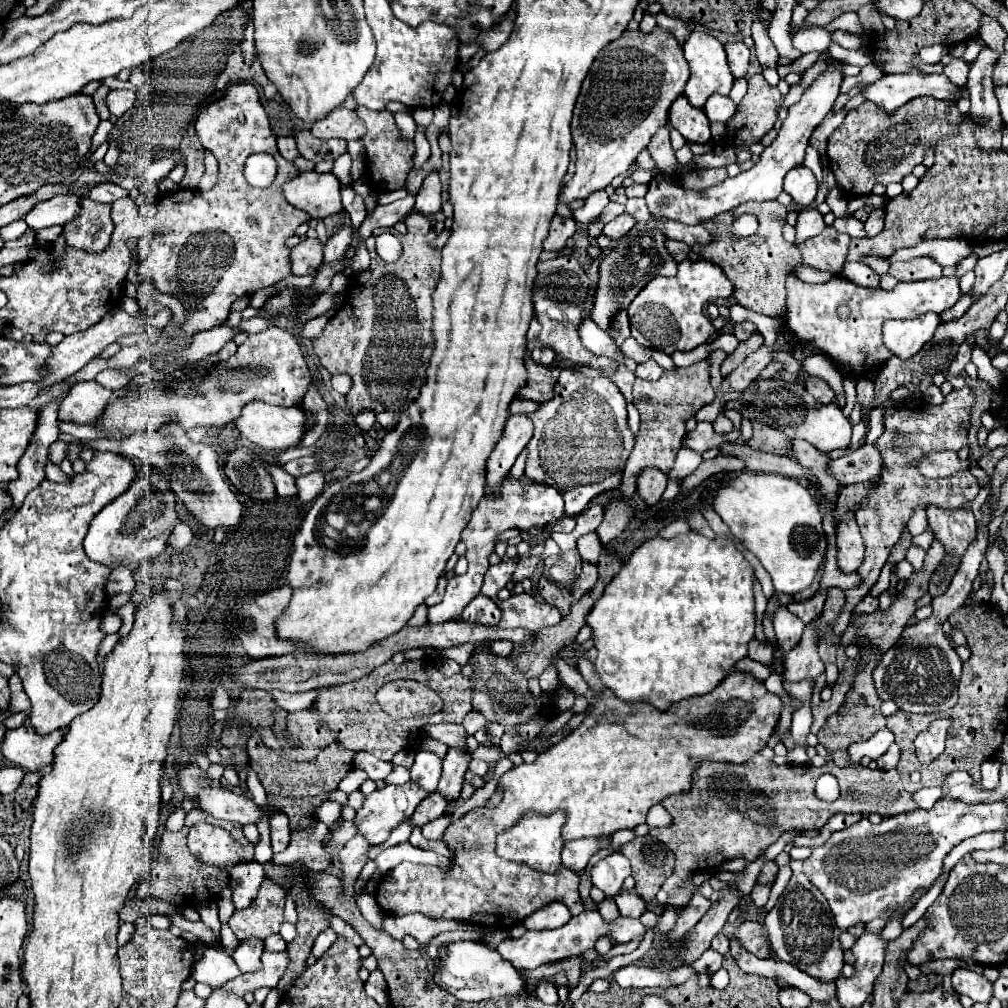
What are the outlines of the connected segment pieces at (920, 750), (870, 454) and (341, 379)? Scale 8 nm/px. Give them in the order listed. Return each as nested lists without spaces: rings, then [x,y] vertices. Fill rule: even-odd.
[[[936,719],[931,722],[930,726],[922,734],[918,734],[914,744],[916,744],[916,756],[918,756],[918,760],[922,764],[930,764],[934,758],[938,758],[944,752],[951,723],[951,719]]]
[[[862,444],[852,454],[828,460],[826,472],[834,476],[840,486],[874,480],[880,474],[880,452],[874,444]]]
[[[337,374],[331,377],[331,386],[341,395],[346,396],[351,388],[351,378],[347,374]]]

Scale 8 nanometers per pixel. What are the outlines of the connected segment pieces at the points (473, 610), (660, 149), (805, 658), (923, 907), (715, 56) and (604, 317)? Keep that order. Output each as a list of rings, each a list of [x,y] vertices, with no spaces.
[[[484,594],[476,596],[462,614],[462,620],[466,622],[478,622],[478,624],[498,624],[500,622],[500,608],[492,598],[486,598]]]
[[[670,124],[662,126],[662,130],[658,130],[658,134],[654,134],[654,138],[648,144],[648,150],[656,162],[656,168],[664,174],[674,174],[676,172],[676,158],[674,158],[674,150],[670,146]]]
[[[808,624],[800,644],[784,656],[784,676],[782,676],[784,682],[800,682],[806,678],[816,678],[824,672],[824,662],[818,658],[814,638],[818,636],[814,628]]]
[[[940,878],[940,880],[938,880],[938,882],[936,882],[936,884],[934,884],[934,886],[920,898],[920,900],[918,900],[918,904],[914,906],[914,910],[910,910],[910,914],[906,914],[906,918],[902,920],[902,926],[904,926],[904,928],[912,926],[912,924],[914,924],[914,922],[928,910],[928,906],[936,900],[936,896],[938,896],[936,892],[940,892],[942,888],[944,888],[944,878]]]
[[[692,32],[684,44],[684,58],[690,64],[690,80],[684,94],[690,104],[702,108],[704,102],[714,94],[728,94],[734,76],[726,66],[724,46],[706,32]]]
[[[636,224],[616,246],[614,250],[602,260],[600,264],[600,282],[596,290],[596,300],[592,308],[592,320],[600,324],[604,330],[610,324],[612,314],[626,308],[632,298],[658,274],[674,276],[676,274],[676,260],[664,248],[666,236],[660,232],[658,224]]]

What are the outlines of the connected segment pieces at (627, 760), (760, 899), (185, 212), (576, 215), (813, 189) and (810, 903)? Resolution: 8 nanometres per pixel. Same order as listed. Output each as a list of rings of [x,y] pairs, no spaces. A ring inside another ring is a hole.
[[[554,656],[552,664],[558,668],[560,680],[576,696],[584,694],[588,698],[588,716],[562,742],[542,752],[536,762],[516,766],[508,770],[502,778],[498,778],[498,788],[504,794],[498,806],[474,808],[446,828],[442,840],[448,844],[452,854],[456,854],[448,868],[402,862],[394,870],[386,872],[378,880],[374,892],[374,898],[384,914],[404,916],[404,914],[420,912],[428,918],[446,918],[446,920],[480,924],[488,928],[500,928],[500,930],[508,930],[520,924],[532,912],[554,900],[564,902],[574,916],[580,914],[584,910],[584,904],[578,894],[578,884],[580,884],[578,872],[560,864],[558,872],[542,874],[540,870],[530,870],[530,866],[526,866],[524,862],[510,862],[498,858],[498,854],[494,854],[496,836],[518,824],[518,820],[526,812],[552,814],[562,810],[566,814],[566,824],[562,828],[564,842],[572,842],[578,838],[612,836],[620,828],[634,828],[638,824],[644,824],[650,806],[658,804],[662,798],[670,794],[686,792],[690,788],[692,770],[702,760],[740,764],[746,762],[750,756],[754,756],[758,750],[762,750],[768,738],[774,734],[782,710],[782,702],[776,694],[770,694],[760,680],[742,672],[728,674],[722,680],[722,684],[718,684],[706,696],[686,698],[670,706],[668,712],[662,712],[662,710],[654,710],[654,706],[648,706],[648,702],[622,702],[616,694],[612,694],[612,690],[604,690],[595,700],[597,695],[592,695],[592,690],[586,686],[586,682],[582,680],[576,668],[570,668],[560,656]]]
[[[756,880],[754,888],[752,888],[752,894],[750,894],[750,898],[752,898],[752,902],[754,902],[758,908],[762,908],[762,906],[768,902],[770,888],[772,888],[772,886],[758,886],[758,880]]]
[[[234,84],[230,90],[216,102],[210,102],[196,118],[196,132],[202,142],[202,146],[210,152],[214,152],[218,160],[218,182],[212,190],[200,192],[200,190],[186,190],[180,188],[170,196],[164,196],[160,200],[160,212],[154,216],[156,222],[152,224],[152,238],[144,238],[140,242],[138,260],[140,264],[146,264],[150,270],[150,282],[166,294],[176,294],[192,314],[188,314],[188,320],[184,322],[182,334],[194,336],[196,332],[210,330],[216,324],[224,322],[230,314],[232,302],[240,300],[242,296],[254,294],[258,288],[272,286],[286,276],[290,276],[290,248],[286,246],[286,238],[294,236],[296,228],[306,222],[310,216],[294,206],[290,206],[280,192],[282,182],[288,178],[294,178],[298,170],[292,162],[284,160],[280,152],[276,150],[276,136],[270,130],[268,116],[262,108],[258,90],[252,84]],[[254,152],[266,152],[272,154],[278,162],[278,174],[276,180],[268,188],[254,188],[244,178],[244,160]],[[166,228],[164,234],[160,230]]]
[[[604,190],[594,192],[592,196],[588,196],[588,200],[586,200],[586,204],[584,204],[582,208],[578,208],[578,210],[572,212],[572,218],[574,218],[576,222],[588,224],[588,222],[592,222],[596,216],[602,214],[602,210],[604,210],[606,204],[608,204],[606,192],[604,192]]]
[[[798,166],[794,170],[790,170],[784,178],[784,190],[794,198],[794,202],[802,208],[808,208],[814,204],[816,192],[818,192],[818,184],[816,178],[812,174],[810,168],[806,166]]]
[[[794,862],[792,878],[784,888],[782,896],[778,898],[776,906],[766,914],[764,928],[776,958],[794,964],[800,970],[806,970],[810,976],[822,980],[834,980],[842,974],[844,968],[844,958],[842,958],[844,950],[840,946],[842,930],[834,926],[834,916],[824,906],[822,898],[824,896],[820,894],[820,890],[808,882],[798,862]]]

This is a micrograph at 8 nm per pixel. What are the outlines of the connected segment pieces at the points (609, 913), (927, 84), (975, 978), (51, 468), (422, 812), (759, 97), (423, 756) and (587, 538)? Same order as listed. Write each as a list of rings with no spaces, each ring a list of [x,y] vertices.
[[[606,898],[602,902],[596,903],[598,911],[606,921],[612,921],[620,916],[617,905],[613,898]]]
[[[914,70],[910,74],[886,74],[874,84],[868,84],[860,96],[884,110],[896,110],[918,96],[956,102],[960,88],[952,86],[944,74],[920,74]]]
[[[958,968],[952,974],[952,986],[958,994],[966,994],[974,1002],[990,1002],[992,998],[992,984],[984,976],[966,968]]]
[[[52,462],[46,464],[46,478],[50,482],[70,482],[70,478],[60,470],[60,466],[58,464],[52,464]]]
[[[434,792],[434,794],[430,794],[430,798],[426,798],[418,804],[416,812],[412,814],[412,824],[424,826],[426,822],[442,816],[444,810],[446,810],[446,798],[442,798],[442,794],[438,794],[438,792]]]
[[[754,74],[748,78],[748,90],[744,100],[738,104],[738,114],[734,114],[728,122],[726,122],[726,130],[728,130],[728,144],[736,150],[736,164],[742,164],[746,160],[750,160],[750,144],[756,144],[762,140],[762,136],[766,132],[770,132],[774,128],[774,122],[778,120],[778,106],[782,104],[782,94],[778,92],[776,86],[770,86],[762,74]]]
[[[416,750],[410,774],[416,784],[420,784],[428,792],[434,792],[442,774],[442,760],[438,760],[438,754],[430,750]]]
[[[590,532],[590,534],[584,534],[584,536],[578,540],[578,550],[580,550],[580,556],[582,556],[584,562],[598,564],[602,544],[600,544],[598,536],[596,536],[594,532]]]

